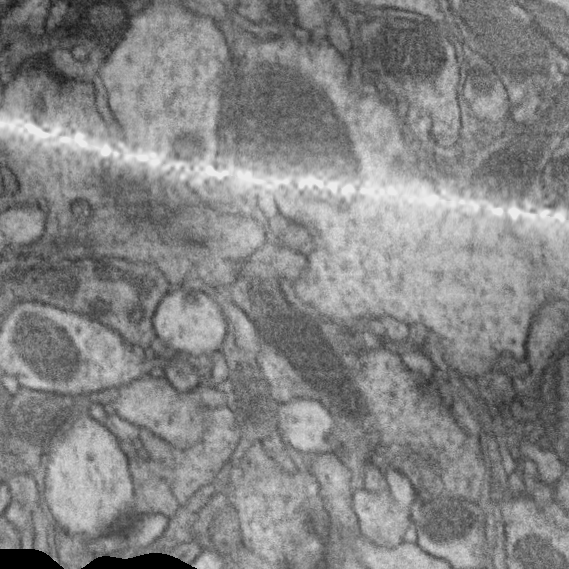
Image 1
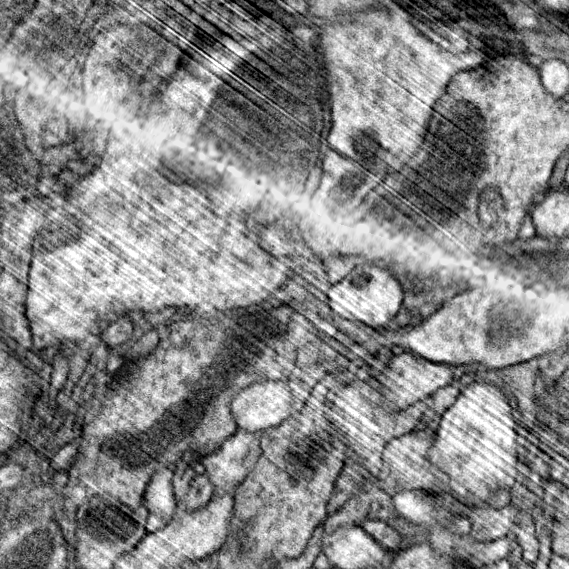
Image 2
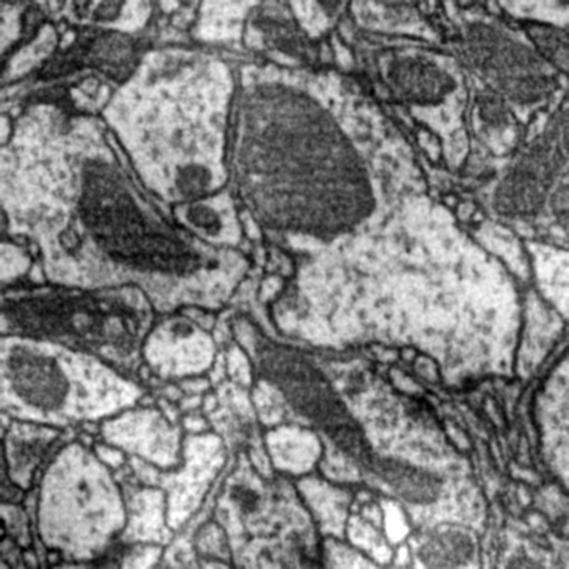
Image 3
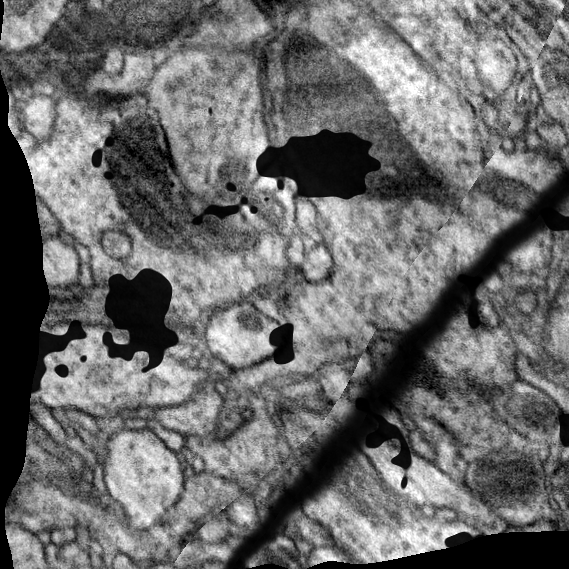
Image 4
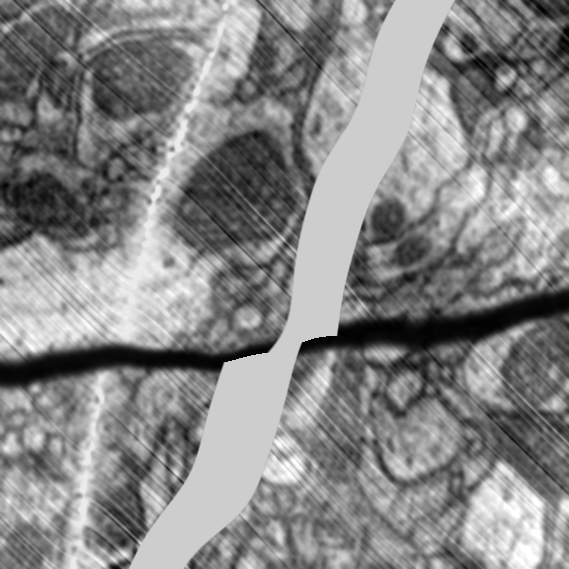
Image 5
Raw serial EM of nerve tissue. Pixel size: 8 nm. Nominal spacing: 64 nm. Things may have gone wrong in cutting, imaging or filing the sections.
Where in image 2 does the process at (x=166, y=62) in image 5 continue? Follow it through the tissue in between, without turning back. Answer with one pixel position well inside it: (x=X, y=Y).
(x=119, y=56)

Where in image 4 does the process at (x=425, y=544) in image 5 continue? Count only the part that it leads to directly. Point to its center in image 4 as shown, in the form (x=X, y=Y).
(x=38, y=483)

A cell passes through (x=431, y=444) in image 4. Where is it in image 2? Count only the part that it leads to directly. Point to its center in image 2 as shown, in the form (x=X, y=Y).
(x=180, y=481)

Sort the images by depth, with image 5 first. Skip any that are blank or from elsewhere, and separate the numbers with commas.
5, 1, 3, 2, 4

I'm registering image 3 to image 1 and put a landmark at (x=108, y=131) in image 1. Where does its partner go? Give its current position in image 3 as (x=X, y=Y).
(x=118, y=160)

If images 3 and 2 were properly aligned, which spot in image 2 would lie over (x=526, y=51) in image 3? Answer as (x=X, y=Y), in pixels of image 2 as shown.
(x=22, y=36)

